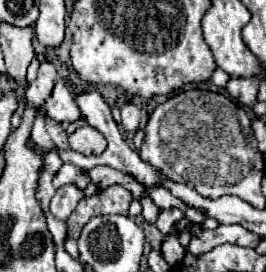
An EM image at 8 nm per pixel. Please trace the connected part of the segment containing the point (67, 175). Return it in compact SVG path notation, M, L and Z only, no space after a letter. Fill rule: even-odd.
M63 163L61 169L53 177L53 185L61 187L61 185L67 185L67 183L73 183L73 185L85 189L87 183L89 183L89 175L83 173L79 167L71 165L71 163Z

